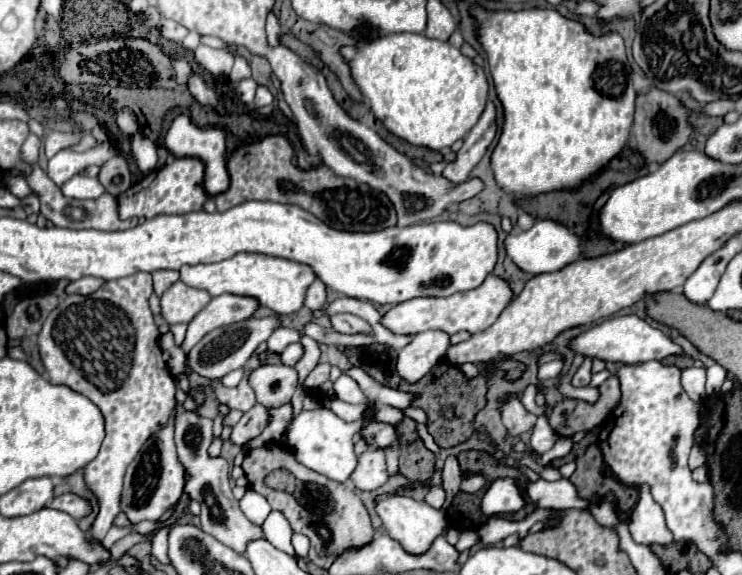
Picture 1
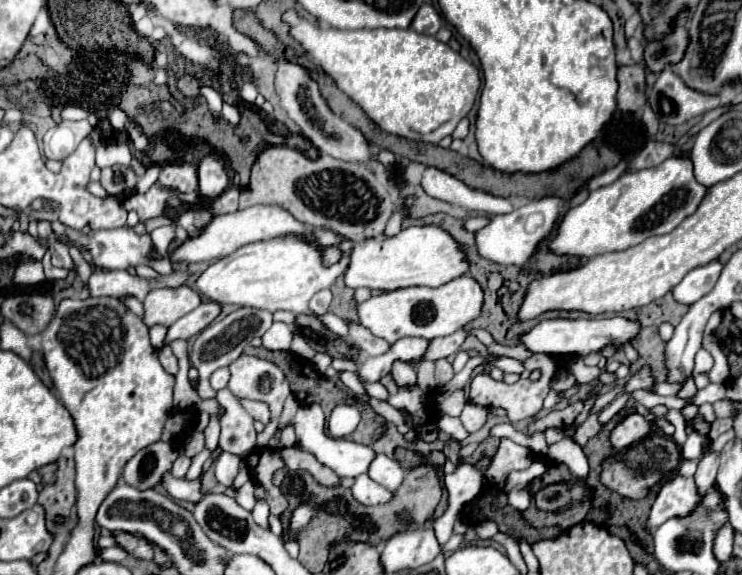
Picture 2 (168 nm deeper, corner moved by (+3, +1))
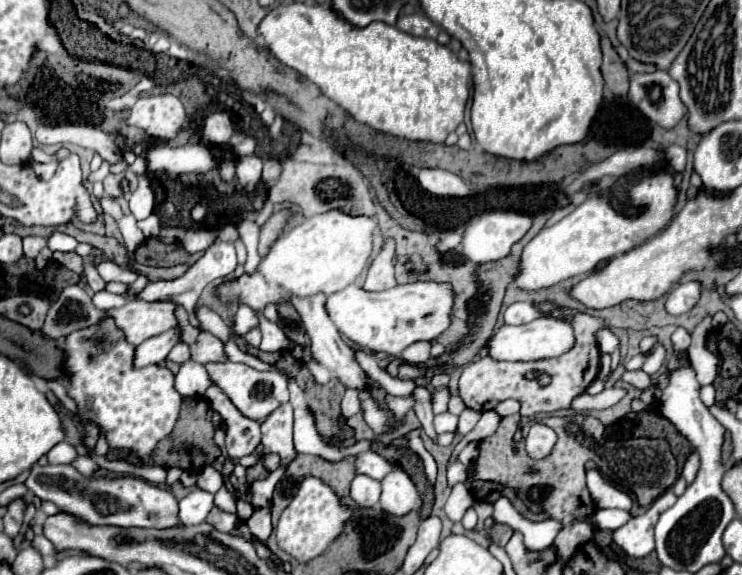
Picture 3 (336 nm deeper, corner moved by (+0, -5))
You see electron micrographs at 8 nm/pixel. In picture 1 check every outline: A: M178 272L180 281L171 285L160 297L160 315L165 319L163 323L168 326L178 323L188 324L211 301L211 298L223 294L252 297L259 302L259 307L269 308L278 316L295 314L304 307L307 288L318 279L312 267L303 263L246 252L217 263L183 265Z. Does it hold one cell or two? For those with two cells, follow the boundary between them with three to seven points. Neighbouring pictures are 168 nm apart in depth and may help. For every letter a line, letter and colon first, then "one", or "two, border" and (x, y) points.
A: two, border (180, 281), (182, 280), (188, 286), (203, 288), (212, 297)

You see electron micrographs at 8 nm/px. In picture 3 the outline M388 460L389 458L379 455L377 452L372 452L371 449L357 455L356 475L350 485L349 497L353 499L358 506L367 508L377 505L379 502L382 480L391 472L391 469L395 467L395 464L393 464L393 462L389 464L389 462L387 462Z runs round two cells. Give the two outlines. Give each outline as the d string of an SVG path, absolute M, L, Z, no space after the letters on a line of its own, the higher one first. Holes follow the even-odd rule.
M368 449L368 451L357 455L356 473L382 481L391 472L391 469L395 467L395 464L393 462L389 464L388 460L389 458Z
M356 473L350 485L349 497L362 508L372 507L379 502L382 481Z

